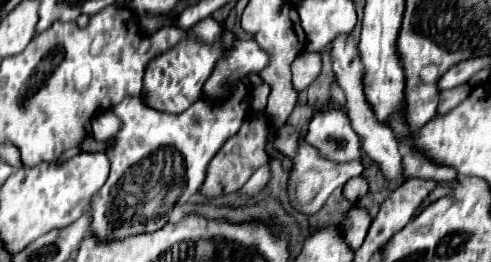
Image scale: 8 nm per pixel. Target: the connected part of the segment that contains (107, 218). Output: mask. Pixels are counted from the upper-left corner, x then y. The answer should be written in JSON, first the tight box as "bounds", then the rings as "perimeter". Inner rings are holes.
{"bounds":[90,82,248,240],"perimeter":[[[238,82],[232,92],[234,96],[224,104],[198,100],[184,114],[156,112],[136,96],[126,98],[122,104],[112,108],[112,112],[122,120],[122,130],[116,134],[116,144],[108,148],[112,162],[110,178],[90,204],[90,230],[94,230],[98,238],[116,240],[138,232],[154,232],[170,220],[174,206],[190,200],[190,196],[202,186],[206,168],[214,154],[230,136],[234,136],[248,114],[248,86]]]}

